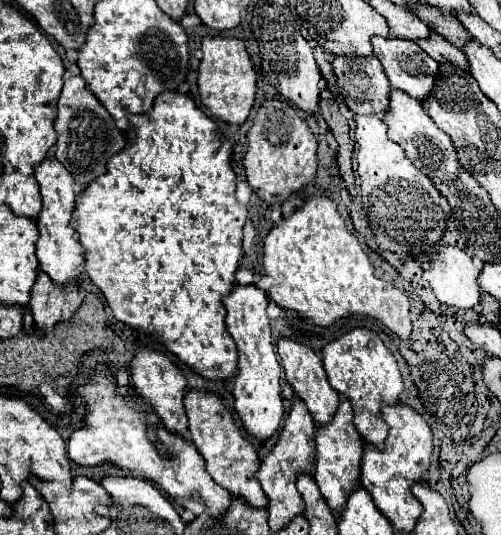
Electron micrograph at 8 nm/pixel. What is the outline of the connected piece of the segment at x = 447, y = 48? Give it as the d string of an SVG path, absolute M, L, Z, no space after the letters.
M431 32L427 38L421 38L421 42L417 40L417 44L419 44L431 58L435 58L437 62L449 60L451 64L469 70L469 68L467 68L467 62L465 62L465 54L461 54L461 50L459 50L457 46L453 46L451 42L447 42L441 34Z

